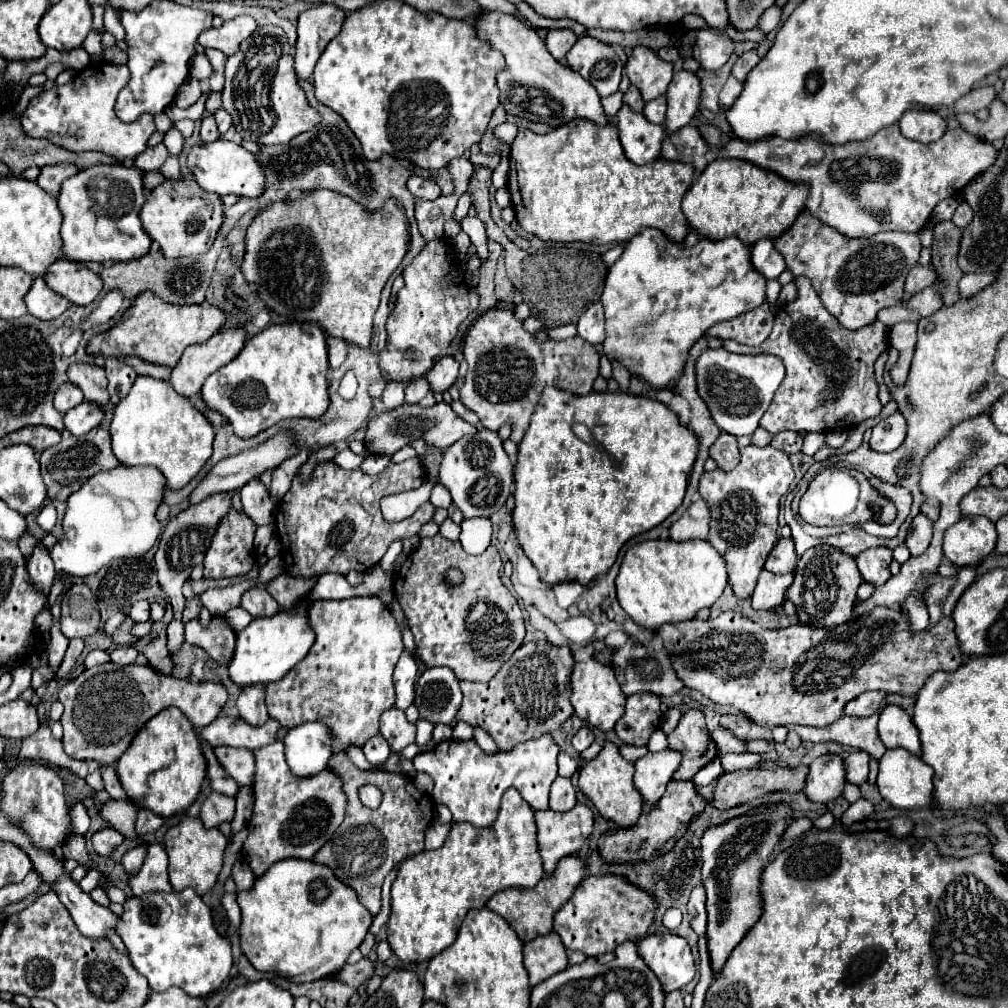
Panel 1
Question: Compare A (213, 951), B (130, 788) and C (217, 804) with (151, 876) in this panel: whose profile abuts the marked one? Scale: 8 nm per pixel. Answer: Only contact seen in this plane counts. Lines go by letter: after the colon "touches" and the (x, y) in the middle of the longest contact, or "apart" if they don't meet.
A: touches (155, 891)
B: apart
C: apart

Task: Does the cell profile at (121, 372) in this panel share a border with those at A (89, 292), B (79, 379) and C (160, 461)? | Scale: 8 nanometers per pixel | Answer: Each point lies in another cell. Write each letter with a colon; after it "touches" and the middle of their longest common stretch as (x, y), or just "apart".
A: apart
B: touches (107, 388)
C: touches (127, 394)

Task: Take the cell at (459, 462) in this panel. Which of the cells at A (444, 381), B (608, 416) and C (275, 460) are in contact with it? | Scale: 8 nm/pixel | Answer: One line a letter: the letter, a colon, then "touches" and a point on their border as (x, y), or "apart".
A: apart
B: touches (512, 478)
C: apart

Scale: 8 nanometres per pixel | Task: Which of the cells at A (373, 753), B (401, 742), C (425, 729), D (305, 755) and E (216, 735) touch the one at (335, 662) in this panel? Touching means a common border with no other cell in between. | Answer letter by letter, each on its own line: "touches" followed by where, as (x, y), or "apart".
A: touches (369, 738)
B: touches (380, 717)
C: apart
D: touches (322, 724)
E: touches (275, 720)

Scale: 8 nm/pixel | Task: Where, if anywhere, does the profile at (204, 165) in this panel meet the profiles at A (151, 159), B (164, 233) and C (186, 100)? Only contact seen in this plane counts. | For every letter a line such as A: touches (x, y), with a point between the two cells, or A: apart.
A: apart
B: touches (206, 190)
C: apart

